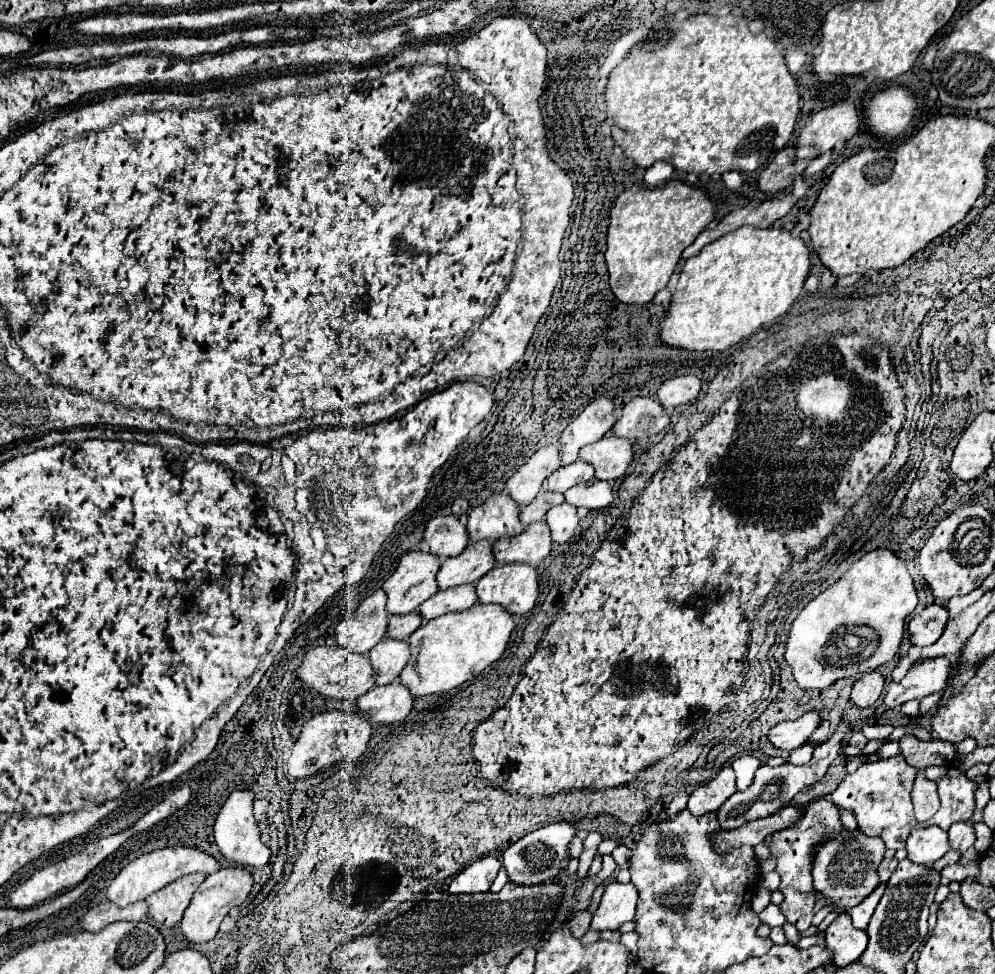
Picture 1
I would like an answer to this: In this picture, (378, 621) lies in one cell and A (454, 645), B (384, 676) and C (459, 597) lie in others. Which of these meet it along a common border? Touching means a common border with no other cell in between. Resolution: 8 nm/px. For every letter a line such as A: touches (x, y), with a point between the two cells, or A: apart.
A: apart
B: touches (376, 643)
C: apart

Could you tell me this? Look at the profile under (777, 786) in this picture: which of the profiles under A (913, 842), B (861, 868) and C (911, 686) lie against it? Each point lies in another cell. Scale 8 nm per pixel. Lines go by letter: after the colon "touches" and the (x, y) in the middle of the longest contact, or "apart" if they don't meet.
A: apart
B: apart
C: apart

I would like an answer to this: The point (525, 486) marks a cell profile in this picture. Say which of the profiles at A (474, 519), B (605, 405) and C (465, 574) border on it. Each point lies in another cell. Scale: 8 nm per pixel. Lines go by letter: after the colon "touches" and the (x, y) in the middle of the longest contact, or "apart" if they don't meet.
A: touches (512, 498)
B: touches (559, 454)
C: apart

